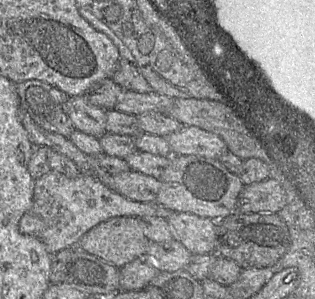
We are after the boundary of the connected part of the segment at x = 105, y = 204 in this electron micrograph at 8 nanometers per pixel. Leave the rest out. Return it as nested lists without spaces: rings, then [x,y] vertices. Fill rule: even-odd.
[[[50,170],[47,174],[45,174],[42,177],[40,177],[39,179],[35,180],[32,203],[31,203],[30,208],[27,210],[27,212],[20,219],[20,229],[23,233],[31,235],[31,236],[35,236],[36,238],[41,240],[42,243],[44,244],[47,252],[49,252],[50,254],[54,254],[61,249],[76,246],[78,240],[83,236],[83,234],[88,232],[91,228],[95,227],[99,223],[104,222],[104,221],[111,219],[113,217],[117,217],[117,216],[130,216],[130,217],[156,216],[156,217],[164,217],[167,219],[169,213],[172,213],[172,212],[174,212],[174,211],[168,211],[167,209],[165,209],[164,207],[162,207],[155,201],[154,202],[137,202],[134,200],[130,200],[126,197],[124,197],[123,195],[111,190],[106,184],[104,184],[101,180],[99,180],[93,174],[84,172],[84,173],[81,173],[79,176],[77,176],[76,178],[71,179],[61,173]]]

